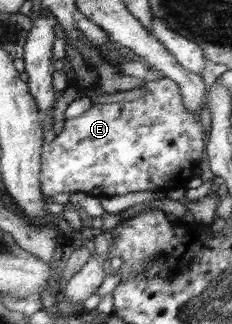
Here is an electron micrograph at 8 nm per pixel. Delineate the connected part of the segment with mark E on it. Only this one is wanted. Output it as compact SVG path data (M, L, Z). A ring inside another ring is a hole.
M158 77L154 81L147 82L144 86L137 88L146 88L149 93L141 99L133 101L121 101L111 102L107 104L95 103L89 110L83 113L78 118L69 118L65 120L63 124L63 130L50 143L47 142L42 146L41 155L41 170L40 170L40 187L41 192L45 197L57 196L59 192L84 192L89 196L95 196L95 198L105 198L113 196L121 196L121 194L127 194L128 192L143 192L144 190L163 190L164 192L171 193L173 188L186 188L187 182L191 180L196 174L197 166L202 161L203 152L205 152L205 133L207 131L206 117L202 120L197 120L190 110L185 106L183 102L183 93L180 86L170 78Z

